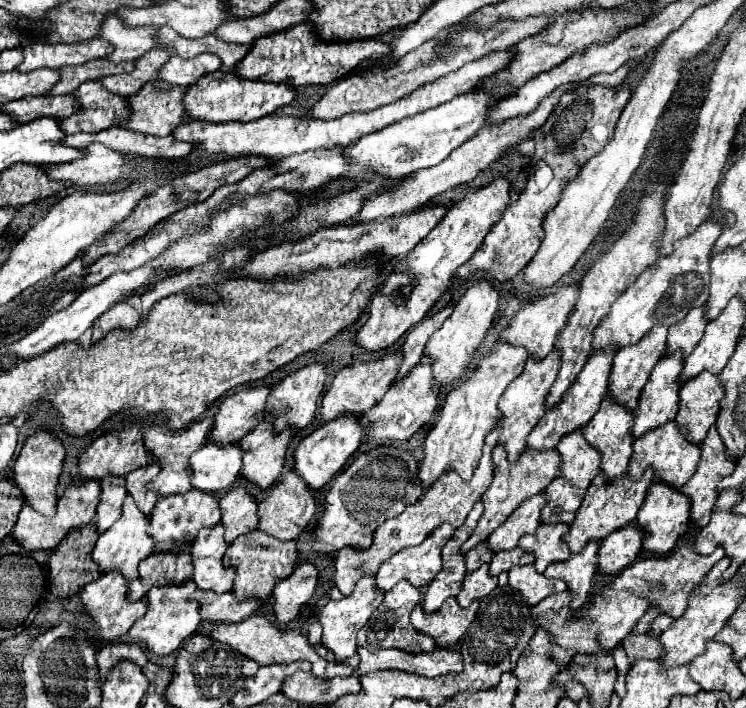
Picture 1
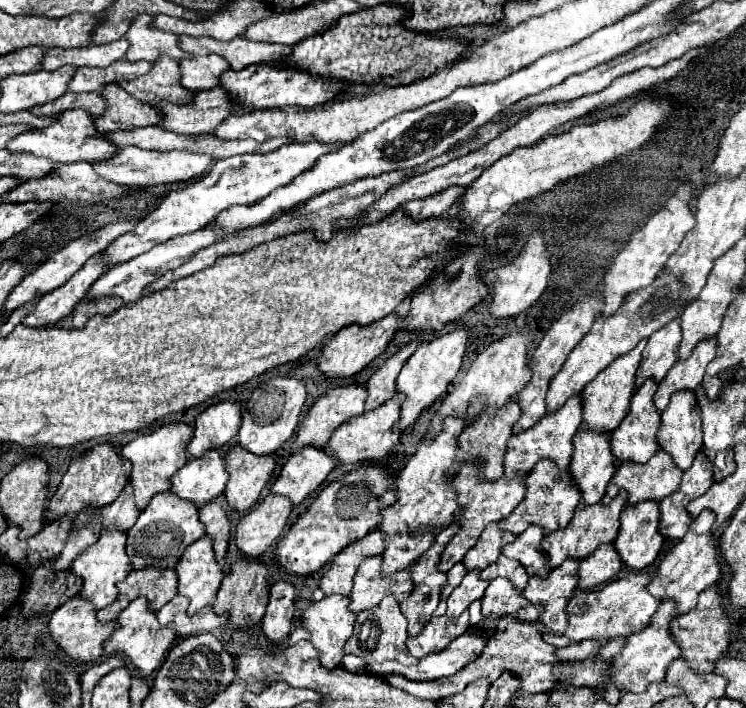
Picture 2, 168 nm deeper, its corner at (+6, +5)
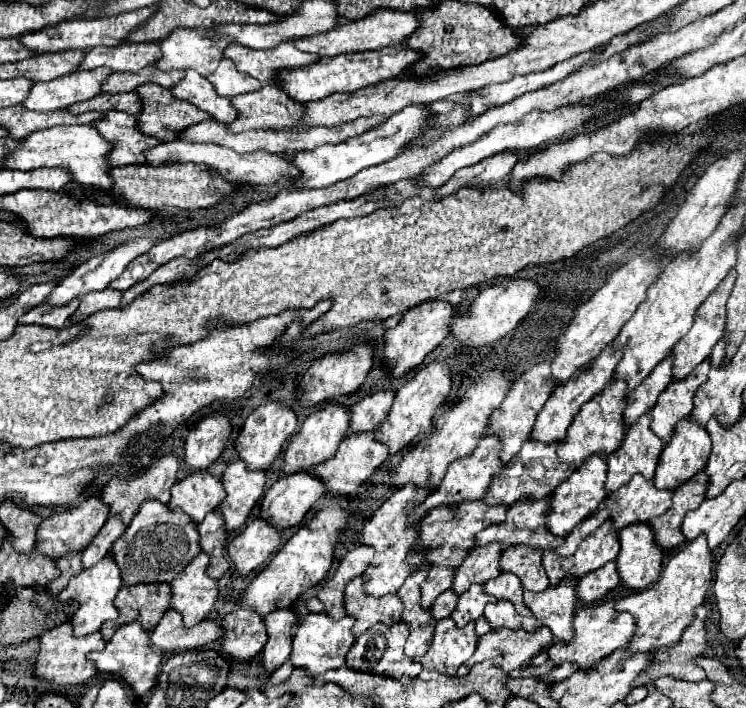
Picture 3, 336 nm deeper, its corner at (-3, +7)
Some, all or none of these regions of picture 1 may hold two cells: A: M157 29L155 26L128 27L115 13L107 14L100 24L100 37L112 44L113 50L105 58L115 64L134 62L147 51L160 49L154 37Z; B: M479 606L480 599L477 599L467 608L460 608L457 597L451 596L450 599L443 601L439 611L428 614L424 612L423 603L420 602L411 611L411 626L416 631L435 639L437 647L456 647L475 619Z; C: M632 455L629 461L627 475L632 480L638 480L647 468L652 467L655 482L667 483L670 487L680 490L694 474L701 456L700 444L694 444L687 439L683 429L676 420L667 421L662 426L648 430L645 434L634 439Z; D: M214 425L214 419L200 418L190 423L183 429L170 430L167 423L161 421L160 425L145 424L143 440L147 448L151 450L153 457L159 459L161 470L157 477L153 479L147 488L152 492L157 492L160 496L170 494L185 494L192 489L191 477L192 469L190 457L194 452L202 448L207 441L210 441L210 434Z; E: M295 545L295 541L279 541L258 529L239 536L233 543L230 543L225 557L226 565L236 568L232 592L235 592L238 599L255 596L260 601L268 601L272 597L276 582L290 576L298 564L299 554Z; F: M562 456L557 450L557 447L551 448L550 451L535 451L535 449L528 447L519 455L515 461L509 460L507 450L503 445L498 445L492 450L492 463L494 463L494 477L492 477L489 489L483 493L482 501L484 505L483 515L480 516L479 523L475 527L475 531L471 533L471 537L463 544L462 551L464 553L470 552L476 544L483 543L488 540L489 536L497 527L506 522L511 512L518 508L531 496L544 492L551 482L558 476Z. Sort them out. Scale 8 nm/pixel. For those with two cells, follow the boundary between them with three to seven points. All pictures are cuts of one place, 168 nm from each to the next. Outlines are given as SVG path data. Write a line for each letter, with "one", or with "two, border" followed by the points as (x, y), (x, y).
A: one
B: one
C: one
D: one
E: one
F: one

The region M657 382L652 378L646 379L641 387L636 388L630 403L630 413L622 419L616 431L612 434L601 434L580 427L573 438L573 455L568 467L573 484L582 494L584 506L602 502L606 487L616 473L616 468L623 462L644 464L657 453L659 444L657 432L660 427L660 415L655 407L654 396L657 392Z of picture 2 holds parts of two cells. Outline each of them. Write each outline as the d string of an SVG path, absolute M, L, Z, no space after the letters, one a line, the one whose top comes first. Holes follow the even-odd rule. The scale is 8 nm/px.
M652 378L646 379L641 387L636 388L630 403L630 413L622 419L616 431L610 434L611 452L615 456L614 467L618 468L620 463L634 462L644 464L657 453L659 444L657 441L657 432L660 427L660 415L655 407L654 396L657 392L657 382Z
M580 427L576 435L574 435L573 445L574 450L568 471L573 484L582 494L581 504L591 506L602 502L606 487L608 487L610 479L612 479L616 473L616 468L614 467L615 456L613 456L611 452L610 434L601 434Z

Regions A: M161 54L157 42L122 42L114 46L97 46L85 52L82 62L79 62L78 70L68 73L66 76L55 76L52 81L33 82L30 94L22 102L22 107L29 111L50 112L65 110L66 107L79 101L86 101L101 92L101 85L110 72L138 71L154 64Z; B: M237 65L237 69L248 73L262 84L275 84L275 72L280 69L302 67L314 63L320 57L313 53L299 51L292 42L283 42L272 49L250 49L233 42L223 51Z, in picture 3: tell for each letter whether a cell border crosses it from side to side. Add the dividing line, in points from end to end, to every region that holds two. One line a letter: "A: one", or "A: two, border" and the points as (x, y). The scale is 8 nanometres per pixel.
A: two, border (78, 70), (96, 68), (102, 65), (108, 67), (111, 71)
B: one

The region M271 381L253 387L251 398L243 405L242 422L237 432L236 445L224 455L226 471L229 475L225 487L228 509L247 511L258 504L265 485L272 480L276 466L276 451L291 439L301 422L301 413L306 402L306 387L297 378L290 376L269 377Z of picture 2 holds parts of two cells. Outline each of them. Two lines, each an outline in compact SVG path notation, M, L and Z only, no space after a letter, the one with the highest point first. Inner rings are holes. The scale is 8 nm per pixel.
M271 376L269 379L269 383L257 389L253 387L251 398L243 405L242 422L236 436L240 447L258 456L275 456L283 443L296 434L307 397L305 385L297 378Z
M236 444L224 459L229 475L224 492L228 509L241 512L254 508L263 488L272 480L275 456L258 456Z

